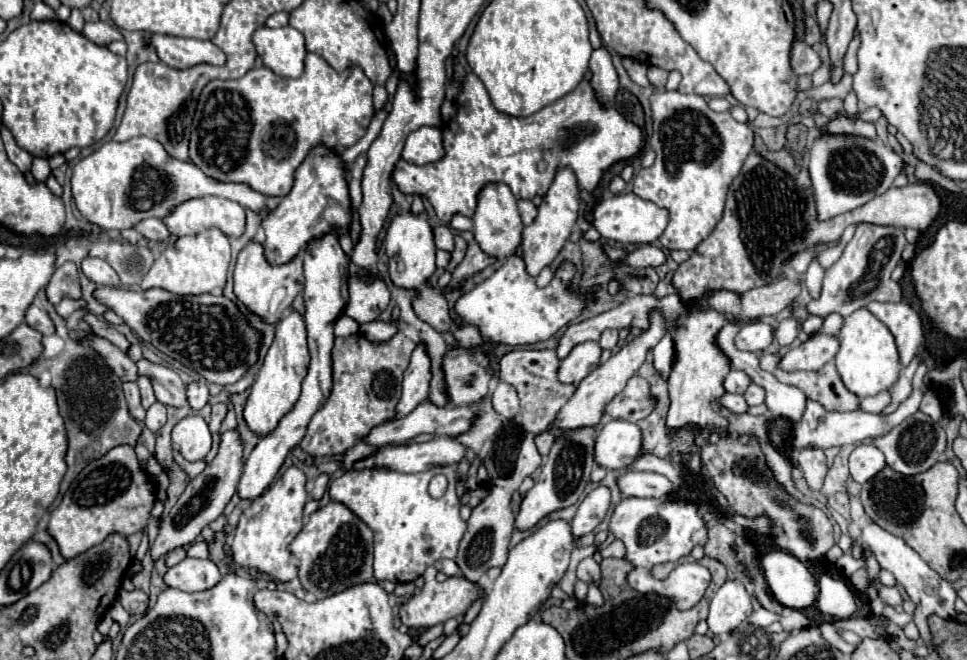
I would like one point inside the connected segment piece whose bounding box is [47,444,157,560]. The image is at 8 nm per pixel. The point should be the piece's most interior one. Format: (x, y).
(113, 495)

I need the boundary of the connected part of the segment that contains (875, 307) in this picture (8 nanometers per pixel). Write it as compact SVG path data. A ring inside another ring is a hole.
M871 302L867 308L891 330L897 342L901 366L909 366L919 344L923 342L919 314L907 302L899 302L899 304Z

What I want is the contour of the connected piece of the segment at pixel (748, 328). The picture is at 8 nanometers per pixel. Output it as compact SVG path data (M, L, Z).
M757 322L757 324L745 324L737 336L735 336L735 346L747 352L763 352L769 348L773 340L773 328L765 322Z

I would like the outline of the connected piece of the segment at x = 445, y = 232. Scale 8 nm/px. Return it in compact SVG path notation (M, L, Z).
M433 226L433 236L435 236L435 246L441 248L441 250L447 250L451 252L453 250L453 234L449 230L449 226Z

